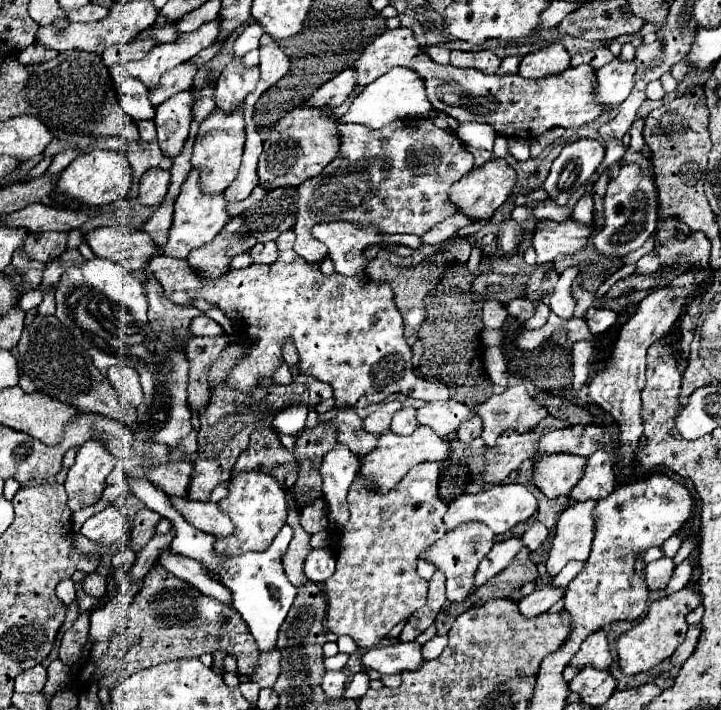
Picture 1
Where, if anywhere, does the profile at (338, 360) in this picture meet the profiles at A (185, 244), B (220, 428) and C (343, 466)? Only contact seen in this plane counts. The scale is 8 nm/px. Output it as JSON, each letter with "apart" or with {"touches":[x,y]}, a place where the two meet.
{"A":{"touches":[173,257]},"B":{"touches":[320,380]},"C":"apart"}

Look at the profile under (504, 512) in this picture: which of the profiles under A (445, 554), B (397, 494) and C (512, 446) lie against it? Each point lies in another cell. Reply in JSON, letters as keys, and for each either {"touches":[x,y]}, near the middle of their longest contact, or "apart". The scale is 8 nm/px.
{"A":{"touches":[473,521]},"B":{"touches":[443,516]},"C":{"touches":[495,483]}}

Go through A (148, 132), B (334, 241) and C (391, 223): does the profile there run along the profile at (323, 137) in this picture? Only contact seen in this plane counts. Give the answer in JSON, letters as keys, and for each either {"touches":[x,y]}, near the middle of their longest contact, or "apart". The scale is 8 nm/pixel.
{"A":"apart","B":"apart","C":{"touches":[330,161]}}

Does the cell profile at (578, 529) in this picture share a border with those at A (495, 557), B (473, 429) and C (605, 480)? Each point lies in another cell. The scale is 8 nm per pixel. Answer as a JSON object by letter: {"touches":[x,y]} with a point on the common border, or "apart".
{"A":"apart","B":"apart","C":{"touches":[585,500]}}

